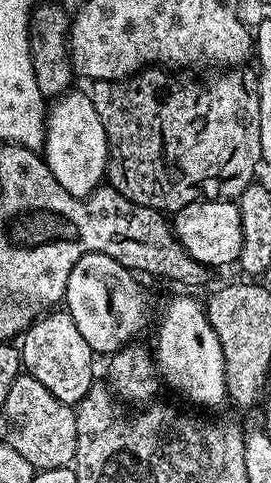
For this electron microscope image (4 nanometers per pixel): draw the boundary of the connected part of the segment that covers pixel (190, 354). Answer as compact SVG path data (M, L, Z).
M182 295L167 305L158 323L158 344L152 347L152 354L161 382L165 386L167 383L188 402L199 403L202 407L218 407L227 402L225 360L201 302L198 304L196 300Z

